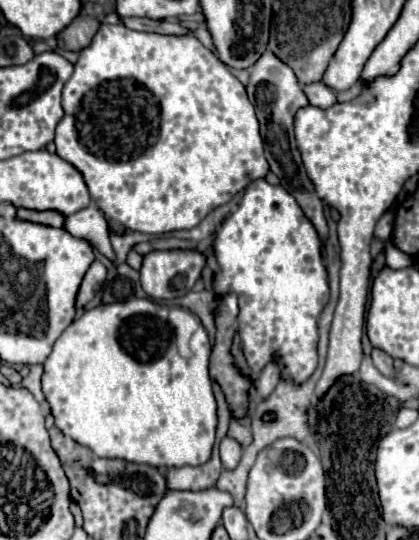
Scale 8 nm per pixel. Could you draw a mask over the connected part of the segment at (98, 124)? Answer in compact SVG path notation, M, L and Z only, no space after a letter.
M102 24L96 32L92 44L80 52L80 58L74 66L74 74L64 84L62 92L64 118L56 126L56 154L76 166L90 190L92 202L106 216L128 230L144 232L144 234L166 234L174 230L190 230L204 216L208 216L214 208L230 202L240 190L244 190L252 180L264 178L268 172L268 162L264 158L264 144L258 130L258 120L254 114L254 106L246 96L246 88L242 82L194 36L164 36L154 32L136 32L126 28L124 24Z

